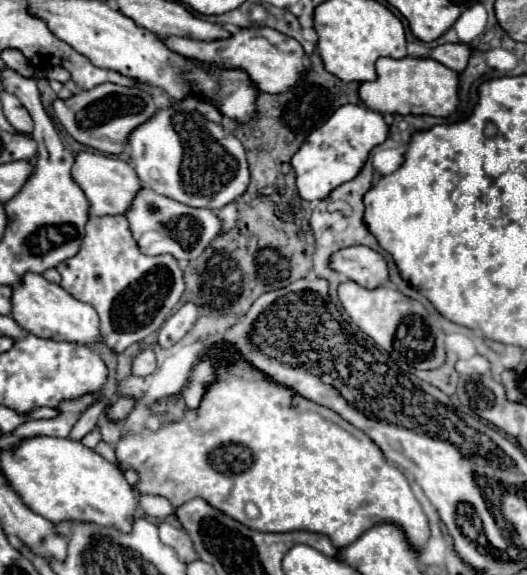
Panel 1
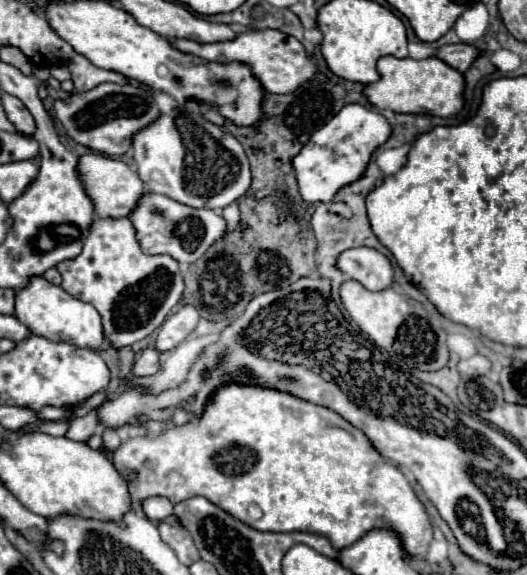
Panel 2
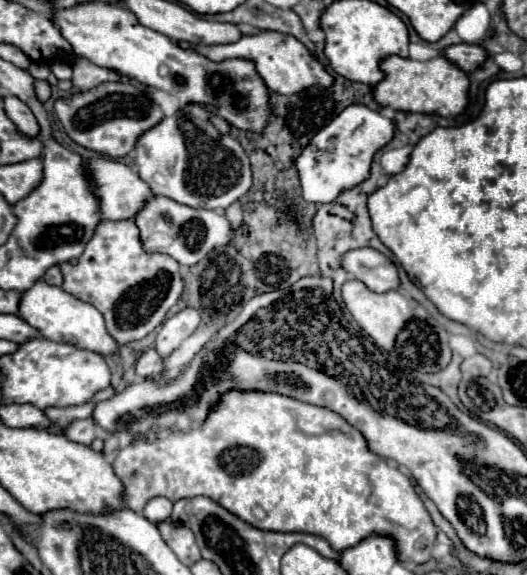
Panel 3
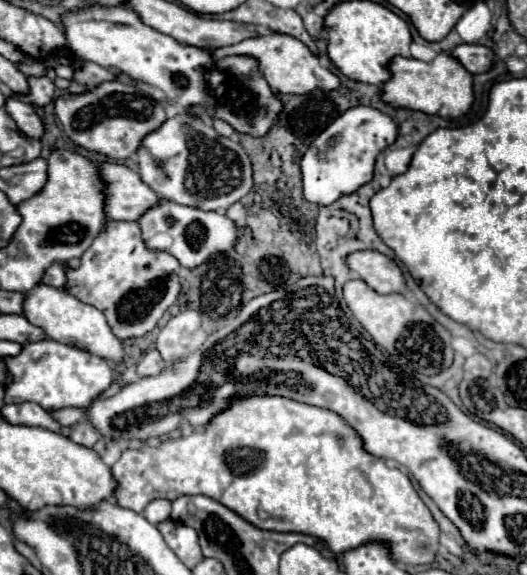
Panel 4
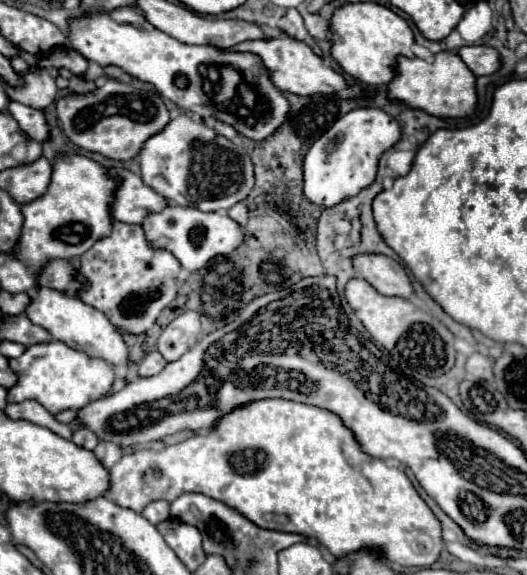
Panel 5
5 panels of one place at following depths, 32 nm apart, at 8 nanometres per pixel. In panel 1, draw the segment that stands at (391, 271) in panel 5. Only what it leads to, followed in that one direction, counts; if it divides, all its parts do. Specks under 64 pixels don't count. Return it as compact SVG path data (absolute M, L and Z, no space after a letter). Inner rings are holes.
M368 246L342 248L330 256L328 266L364 288L376 288L388 280L386 260Z

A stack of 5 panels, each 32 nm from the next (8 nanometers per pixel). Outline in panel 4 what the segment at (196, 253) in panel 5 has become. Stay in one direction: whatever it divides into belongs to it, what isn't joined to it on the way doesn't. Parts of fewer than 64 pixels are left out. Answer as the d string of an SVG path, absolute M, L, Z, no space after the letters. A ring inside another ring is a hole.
M166 198L150 206L150 210L146 210L146 214L142 214L142 218L138 220L138 226L142 230L142 240L146 242L148 250L168 252L186 268L194 268L202 264L214 252L230 250L238 238L238 230L228 216L220 212L206 212L206 210L182 206Z

